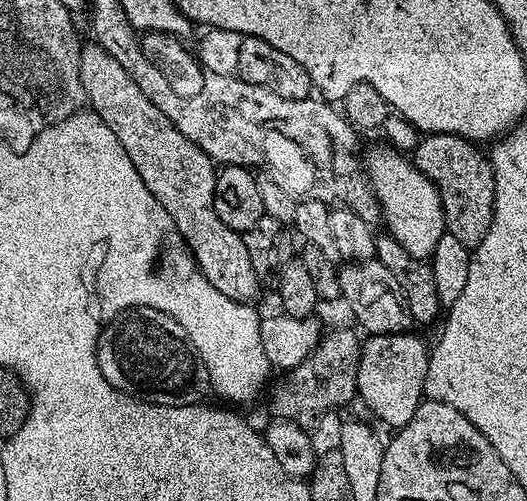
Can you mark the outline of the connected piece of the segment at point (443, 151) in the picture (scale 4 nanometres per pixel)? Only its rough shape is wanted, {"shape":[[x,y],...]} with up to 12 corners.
{"shape":[[461,135],[411,153],[437,187],[445,230],[478,247],[493,220],[490,156]]}

